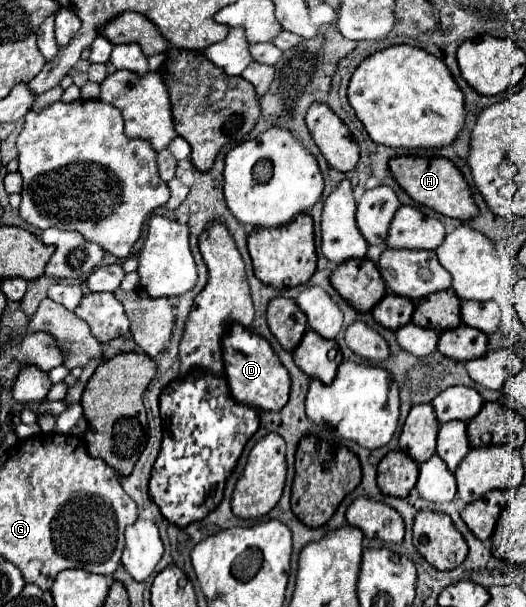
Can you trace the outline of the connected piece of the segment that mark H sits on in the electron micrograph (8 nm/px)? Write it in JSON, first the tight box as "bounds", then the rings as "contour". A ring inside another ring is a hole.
{"bounds":[390,156,478,222],"contour":[[[398,156],[390,160],[390,172],[414,202],[426,208],[432,208],[438,214],[444,214],[462,222],[478,214],[478,206],[472,198],[472,192],[466,180],[462,178],[460,170],[446,158],[428,160],[428,158],[414,158],[414,156]]]}

